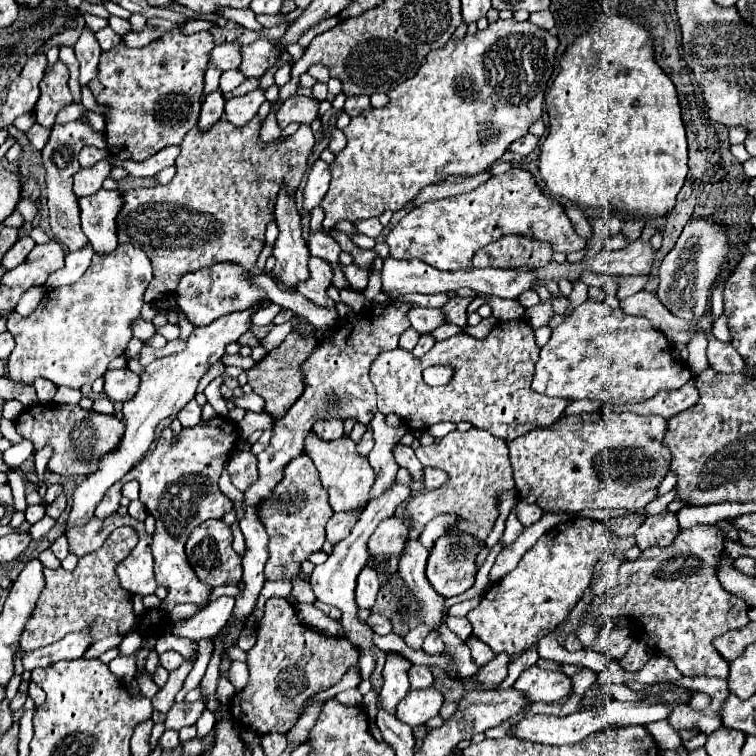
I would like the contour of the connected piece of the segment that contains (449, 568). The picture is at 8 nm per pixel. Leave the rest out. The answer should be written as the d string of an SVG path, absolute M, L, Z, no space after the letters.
M439 538L429 552L427 580L443 598L463 594L475 582L475 554L477 546L473 542L445 542L445 538Z

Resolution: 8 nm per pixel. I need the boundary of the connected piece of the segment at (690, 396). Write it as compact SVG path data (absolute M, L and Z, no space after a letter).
M689 382L681 390L673 390L673 392L661 390L661 394L655 394L651 400L647 400L643 404L612 406L612 410L614 412L629 410L629 412L643 414L643 416L657 414L657 416L669 420L675 414L681 414L683 410L693 408L697 402L699 402L699 392L695 388L695 382Z

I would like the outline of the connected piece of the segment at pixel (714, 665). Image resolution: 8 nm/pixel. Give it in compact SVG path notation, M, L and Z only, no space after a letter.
M695 524L691 528L683 528L673 544L665 548L653 546L653 550L645 550L635 562L623 562L619 568L619 586L615 590L615 596L607 604L601 604L601 608L597 610L597 614L601 616L601 624L629 626L633 634L643 640L653 652L665 654L683 676L727 678L729 662L721 658L721 654L715 650L713 640L729 630L743 628L749 622L749 606L741 602L741 598L737 598L735 594L727 592L719 582L717 568L719 562L727 556L725 540L727 534L717 528L717 524Z

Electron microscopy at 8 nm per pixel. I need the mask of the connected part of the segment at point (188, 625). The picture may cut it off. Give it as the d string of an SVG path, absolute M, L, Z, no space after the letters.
M221 596L215 602L209 602L207 608L203 608L193 618L175 622L171 632L181 638L189 640L201 640L201 638L213 638L221 632L221 628L227 624L235 608L235 598Z

